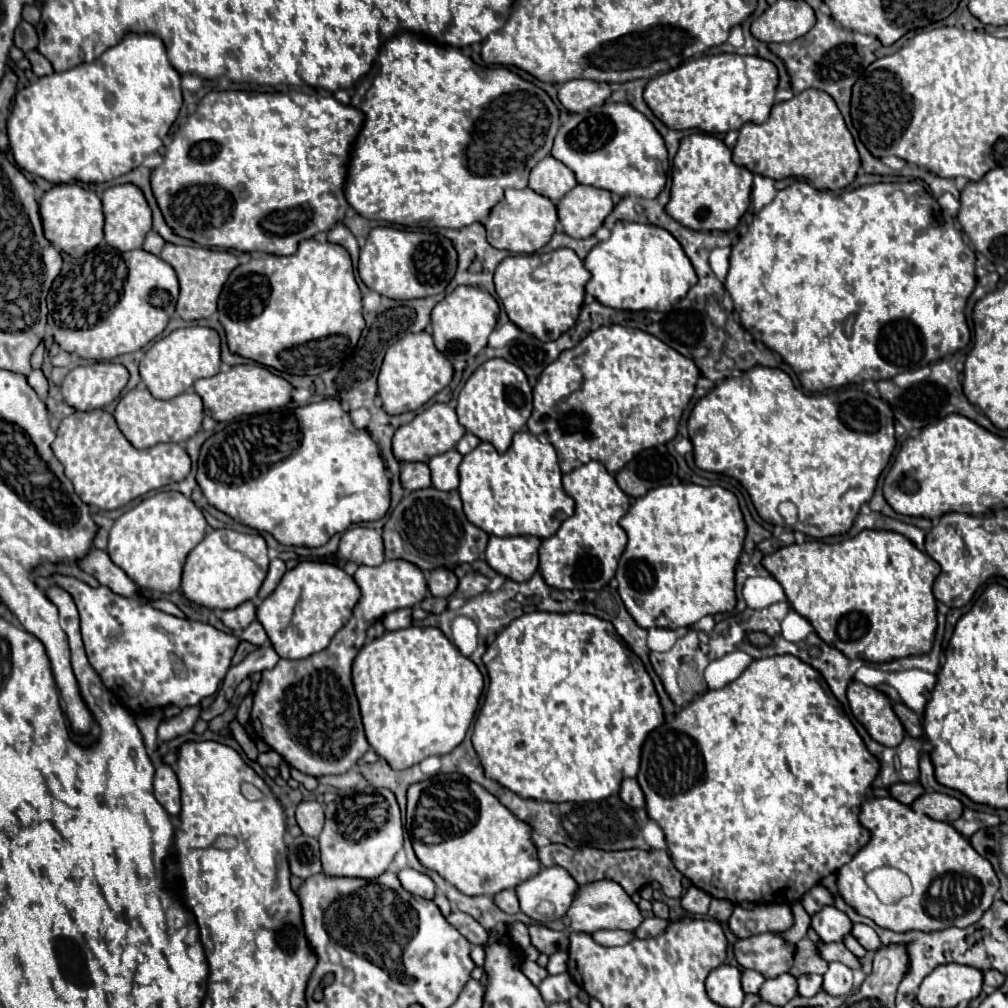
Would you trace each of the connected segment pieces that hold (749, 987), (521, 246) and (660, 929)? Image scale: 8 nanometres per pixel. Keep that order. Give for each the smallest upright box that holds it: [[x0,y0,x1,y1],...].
[[741,970,765,994],[487,188,559,254],[635,918,671,938]]

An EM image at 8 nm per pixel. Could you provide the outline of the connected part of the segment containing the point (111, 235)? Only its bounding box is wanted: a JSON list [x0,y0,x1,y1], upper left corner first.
[103,184,151,252]

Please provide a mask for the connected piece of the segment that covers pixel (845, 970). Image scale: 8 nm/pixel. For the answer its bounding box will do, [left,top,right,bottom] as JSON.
[823,962,853,996]

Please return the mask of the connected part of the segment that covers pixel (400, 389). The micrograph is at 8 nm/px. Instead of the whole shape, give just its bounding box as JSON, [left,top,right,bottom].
[379,332,453,414]

